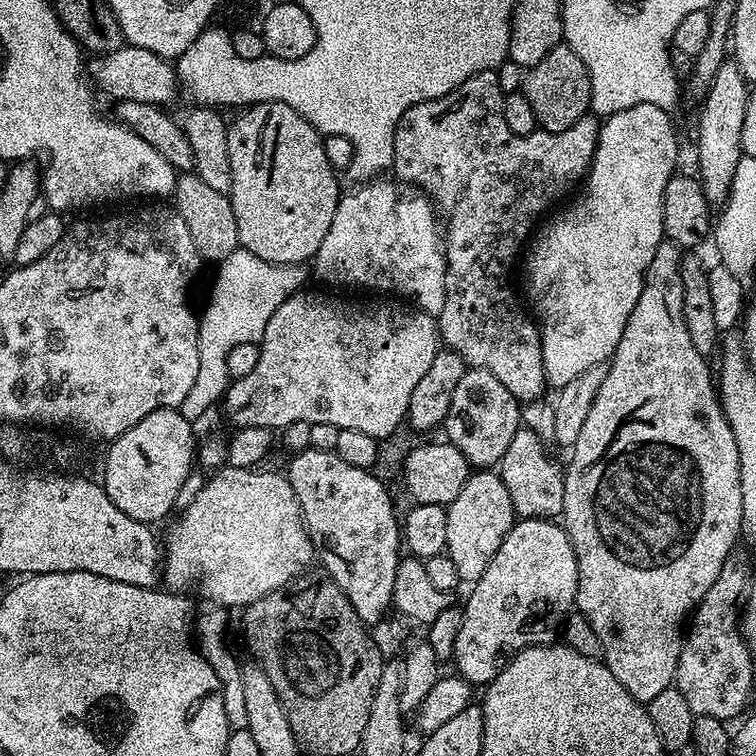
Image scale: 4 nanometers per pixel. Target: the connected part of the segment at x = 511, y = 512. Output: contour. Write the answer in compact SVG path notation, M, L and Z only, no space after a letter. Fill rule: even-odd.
M476 470L469 475L467 482L458 490L458 498L447 504L446 546L444 552L454 562L461 581L474 582L482 578L490 558L498 554L498 546L516 523L518 517L510 502L510 494L502 482L499 471Z

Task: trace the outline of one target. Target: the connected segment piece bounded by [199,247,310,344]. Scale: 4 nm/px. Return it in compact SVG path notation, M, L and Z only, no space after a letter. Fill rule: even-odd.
M236 248L224 260L219 261L216 272L216 281L212 284L212 293L208 296L208 305L204 312L199 313L200 323L204 328L224 328L228 336L236 336L236 340L245 340L251 344L256 343L252 336L261 340L264 335L260 328L266 330L270 318L274 318L274 310L286 302L286 298L295 296L297 292L305 287L304 279L310 276L309 269L303 264L275 264L274 262L262 262L258 254L250 254L244 248Z

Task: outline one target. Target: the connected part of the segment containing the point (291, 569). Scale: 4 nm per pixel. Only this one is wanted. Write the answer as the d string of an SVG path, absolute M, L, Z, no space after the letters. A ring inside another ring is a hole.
M225 466L219 470L213 471L211 475L205 479L204 485L198 492L197 498L190 503L185 509L178 512L177 520L168 528L168 533L162 536L162 580L171 591L181 594L187 593L187 588L192 588L195 584L200 584L200 592L216 606L223 606L225 609L237 610L243 609L245 606L258 602L258 598L262 598L271 592L278 592L289 587L288 583L307 566L311 560L314 560L314 549L312 540L304 527L304 522L300 514L300 504L296 501L294 490L290 486L287 475L283 471L280 472L258 472L255 467L251 468L234 468Z

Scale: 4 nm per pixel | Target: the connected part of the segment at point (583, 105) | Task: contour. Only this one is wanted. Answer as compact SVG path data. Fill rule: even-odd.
M563 42L554 46L538 66L525 71L522 91L534 109L537 125L546 132L561 132L574 126L574 122L581 120L589 111L592 103L590 74L582 58L578 58L578 54Z

